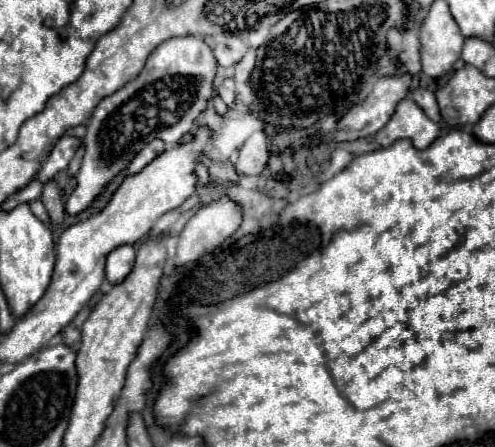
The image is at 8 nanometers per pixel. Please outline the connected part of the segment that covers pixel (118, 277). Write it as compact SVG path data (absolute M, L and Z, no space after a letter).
M122 245L108 255L106 279L110 281L110 285L118 285L128 277L128 273L134 267L134 253L136 251L132 245Z

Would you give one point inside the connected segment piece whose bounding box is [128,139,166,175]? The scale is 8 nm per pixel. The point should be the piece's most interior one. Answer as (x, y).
(154, 148)

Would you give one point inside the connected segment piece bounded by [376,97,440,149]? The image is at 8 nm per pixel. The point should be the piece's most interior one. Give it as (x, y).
(409, 121)

